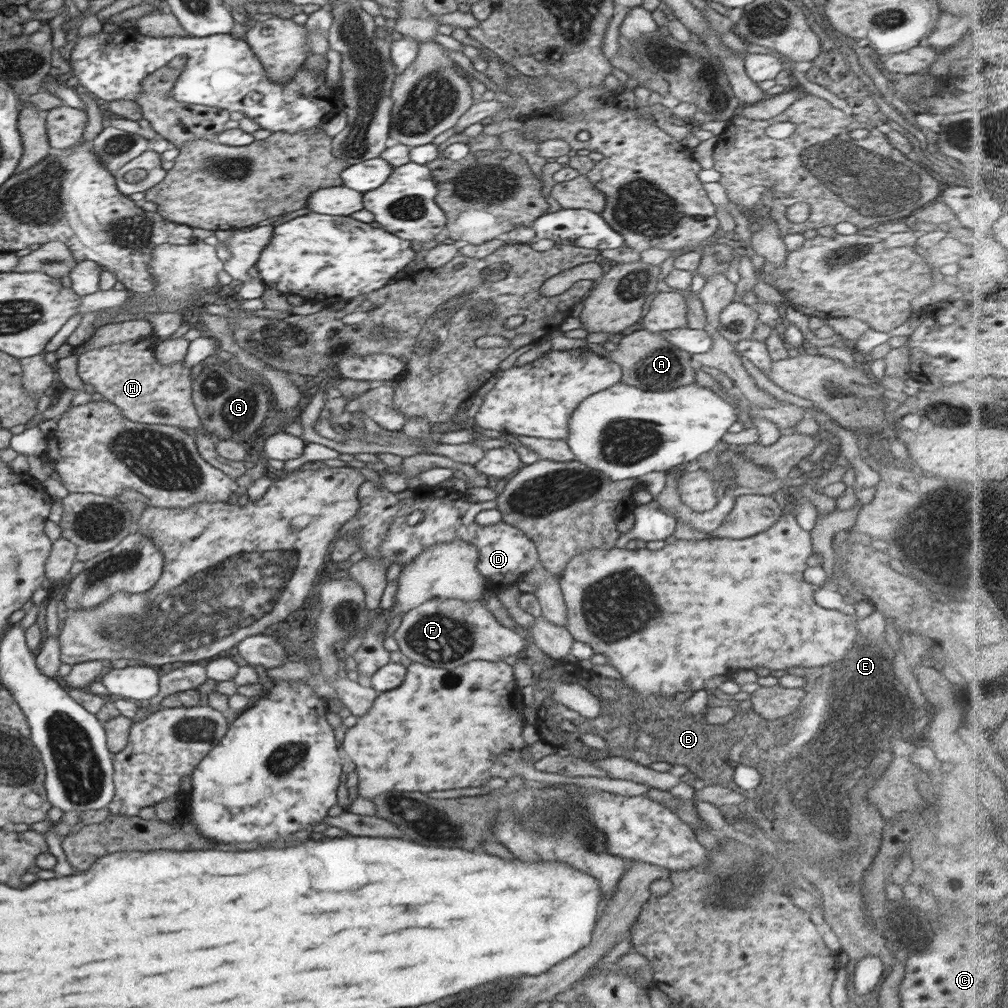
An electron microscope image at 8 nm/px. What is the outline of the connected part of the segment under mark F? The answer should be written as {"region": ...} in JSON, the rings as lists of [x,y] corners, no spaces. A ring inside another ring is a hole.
{"region":[[[487,589],[478,600],[443,597],[429,600],[406,613],[392,636],[400,652],[411,662],[434,668],[460,666],[472,660],[498,662],[508,656],[522,657],[529,640],[521,629],[500,625],[488,611],[484,598],[494,595]]]}

